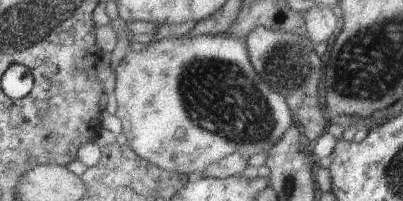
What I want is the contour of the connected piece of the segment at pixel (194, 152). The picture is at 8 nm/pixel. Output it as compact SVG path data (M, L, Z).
M220 33L216 35L200 35L187 37L185 35L176 38L153 39L148 47L139 52L128 51L120 61L115 71L116 87L115 97L117 101L116 117L122 123L122 133L126 136L126 145L130 146L135 152L144 158L148 163L159 166L160 169L171 171L172 173L184 174L189 177L199 177L204 173L208 165L212 165L224 157L232 154L240 154L250 158L256 153L267 152L272 149L283 136L286 135L294 118L290 115L289 105L286 105L286 98L283 94L276 93L258 74L252 64L250 53L247 47L247 39L244 37L234 37L232 33Z

